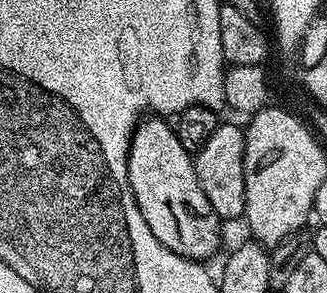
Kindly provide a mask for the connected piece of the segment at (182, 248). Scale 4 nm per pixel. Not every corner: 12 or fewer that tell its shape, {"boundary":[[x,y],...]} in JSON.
{"boundary":[[165,117],[134,130],[128,180],[144,224],[207,260],[223,223]]}

